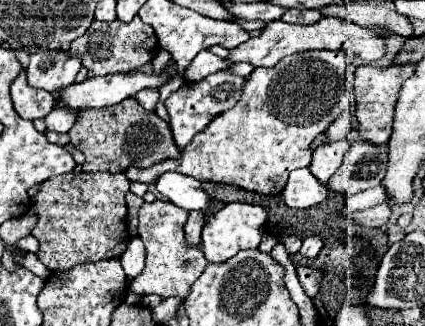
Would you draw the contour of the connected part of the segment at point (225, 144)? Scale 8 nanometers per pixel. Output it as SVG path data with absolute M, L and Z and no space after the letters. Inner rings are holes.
M325 50L285 56L273 68L255 68L245 82L245 92L237 102L237 106L219 114L201 134L197 134L181 150L179 160L175 158L163 160L145 170L129 168L127 178L131 182L155 184L161 174L179 172L185 176L193 176L199 182L231 184L263 196L281 194L289 174L295 168L305 168L311 164L311 142L315 140L315 136L325 132L343 110L349 110L355 104L355 96L345 96L345 92L349 90L345 86L345 68L347 68L345 52L325 52Z

